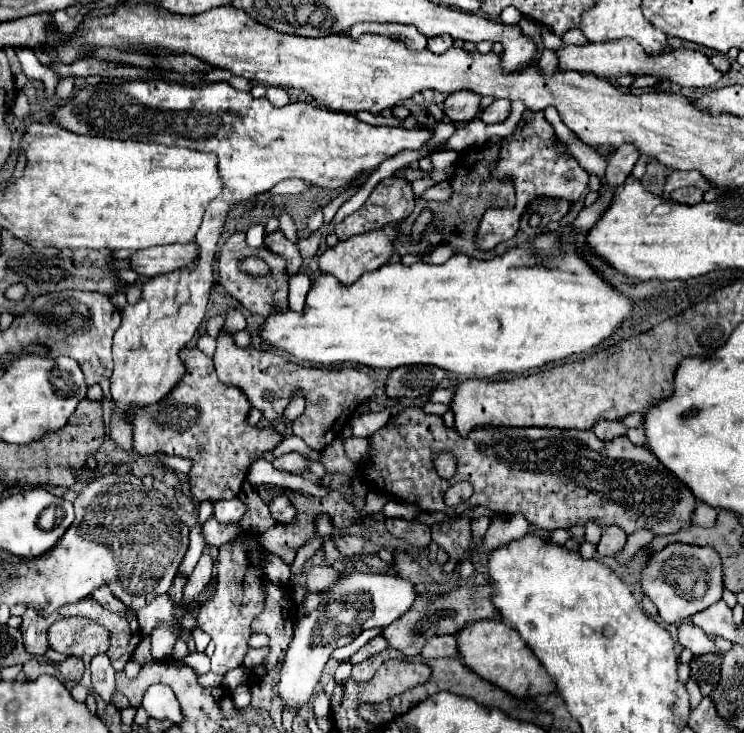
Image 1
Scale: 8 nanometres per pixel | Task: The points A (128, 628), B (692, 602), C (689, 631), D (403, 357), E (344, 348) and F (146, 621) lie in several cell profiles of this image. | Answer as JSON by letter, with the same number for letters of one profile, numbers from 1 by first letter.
{"A":1,"B":2,"C":3,"D":4,"E":4,"F":5}

